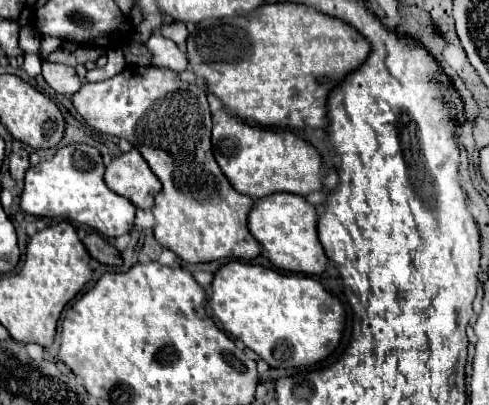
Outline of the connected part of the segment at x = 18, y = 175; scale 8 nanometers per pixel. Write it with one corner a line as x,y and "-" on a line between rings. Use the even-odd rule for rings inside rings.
15,148
9,154
9,172
13,176
13,180
23,180
25,172
29,168
29,154
25,148

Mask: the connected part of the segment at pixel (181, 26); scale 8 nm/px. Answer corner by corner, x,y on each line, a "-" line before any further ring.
174,22
170,25
164,25
161,30
164,37
173,40
177,45
184,44
189,36
187,24
183,22

